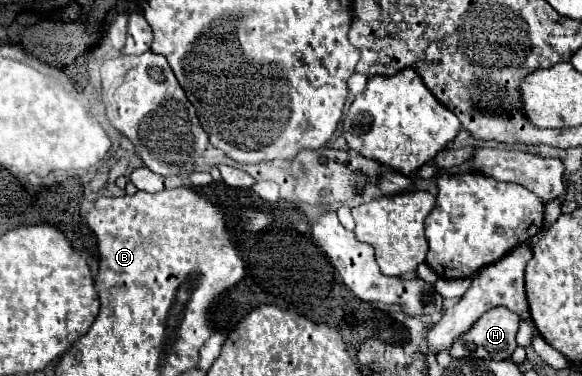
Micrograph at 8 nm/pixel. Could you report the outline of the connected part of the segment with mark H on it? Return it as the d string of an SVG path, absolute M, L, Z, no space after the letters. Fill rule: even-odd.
M492 308L486 312L472 330L460 336L450 354L454 358L472 356L472 358L490 358L490 360L510 360L516 350L516 332L520 326L518 314L508 308Z

